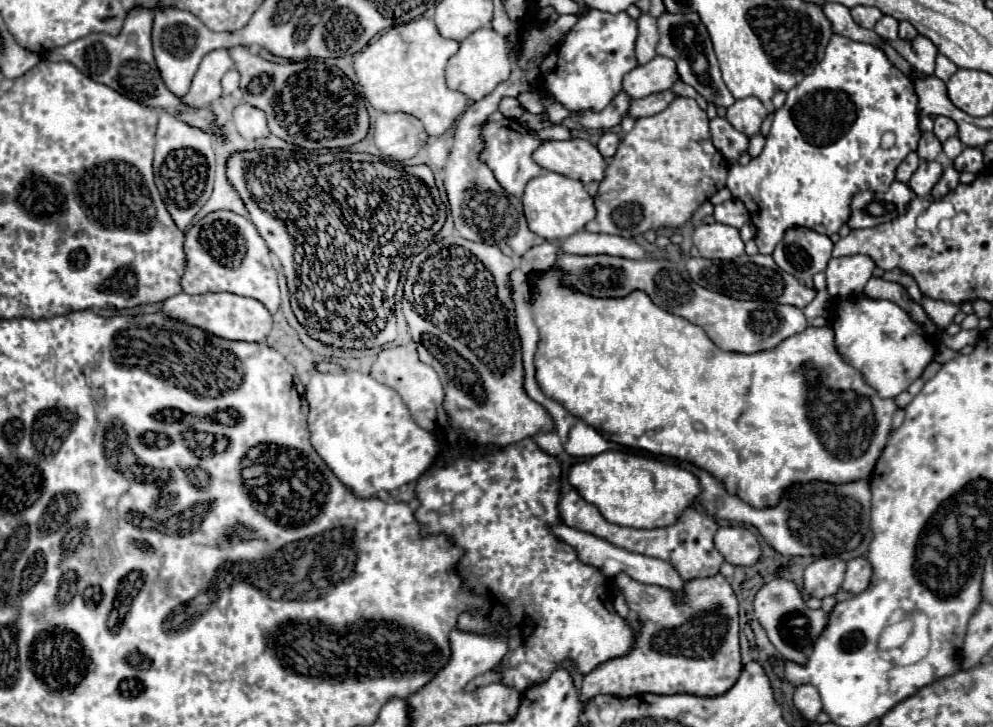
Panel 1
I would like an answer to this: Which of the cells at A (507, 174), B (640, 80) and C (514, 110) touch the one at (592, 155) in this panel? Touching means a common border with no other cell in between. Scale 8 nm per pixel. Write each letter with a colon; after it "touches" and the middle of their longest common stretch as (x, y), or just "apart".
A: touches (534, 159)
B: apart
C: apart

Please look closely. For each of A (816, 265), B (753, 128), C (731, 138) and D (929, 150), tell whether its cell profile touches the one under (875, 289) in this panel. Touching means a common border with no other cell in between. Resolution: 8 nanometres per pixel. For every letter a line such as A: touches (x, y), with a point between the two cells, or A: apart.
A: apart
B: apart
C: apart
D: apart

